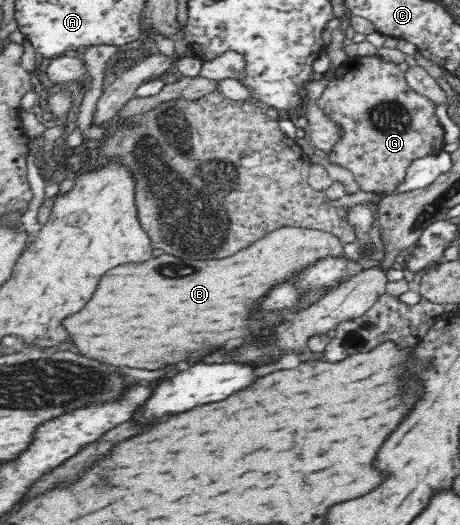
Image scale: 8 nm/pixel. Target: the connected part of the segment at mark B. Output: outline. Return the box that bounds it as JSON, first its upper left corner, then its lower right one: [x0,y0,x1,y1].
[63,228,345,370]

